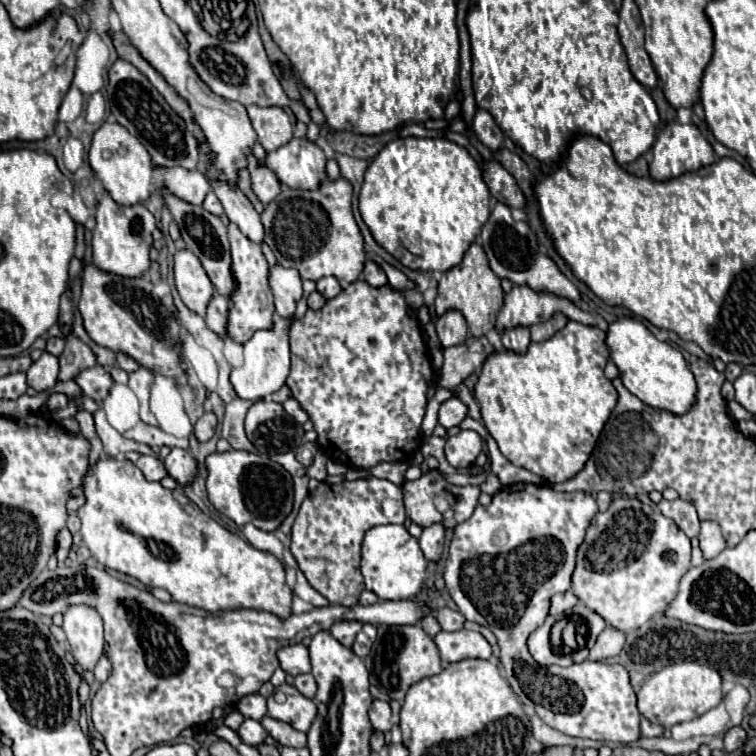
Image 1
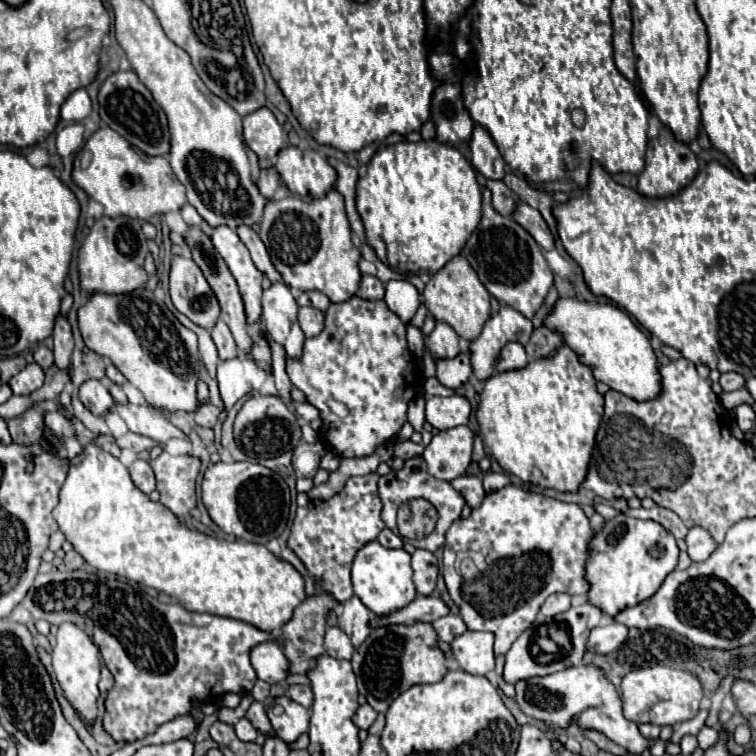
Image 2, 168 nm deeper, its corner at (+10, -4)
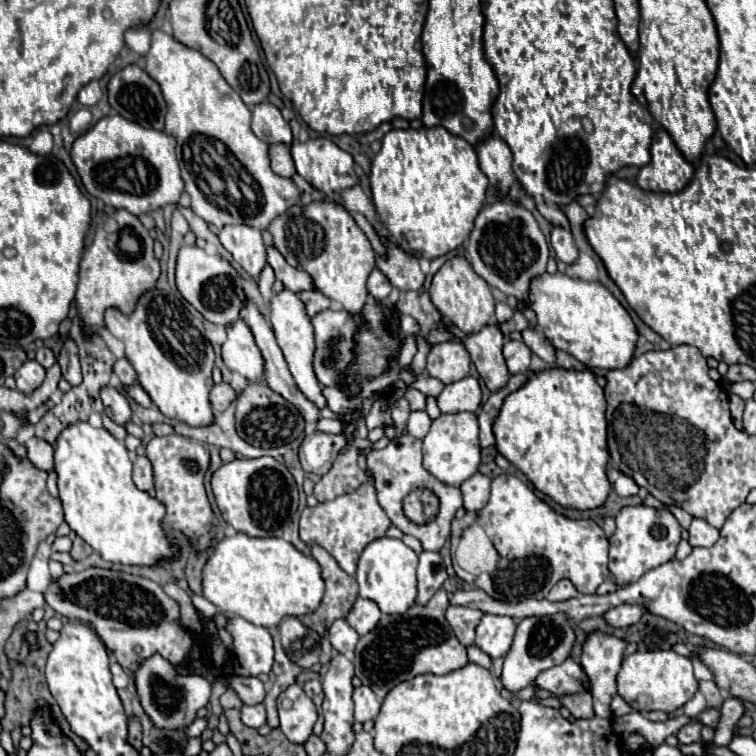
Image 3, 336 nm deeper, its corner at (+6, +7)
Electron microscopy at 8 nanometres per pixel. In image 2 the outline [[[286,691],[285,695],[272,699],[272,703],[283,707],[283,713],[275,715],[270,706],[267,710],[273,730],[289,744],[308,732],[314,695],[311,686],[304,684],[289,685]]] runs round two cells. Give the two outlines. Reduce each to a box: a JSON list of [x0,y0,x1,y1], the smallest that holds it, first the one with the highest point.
[[286,685,314,710],[267,694,310,744]]

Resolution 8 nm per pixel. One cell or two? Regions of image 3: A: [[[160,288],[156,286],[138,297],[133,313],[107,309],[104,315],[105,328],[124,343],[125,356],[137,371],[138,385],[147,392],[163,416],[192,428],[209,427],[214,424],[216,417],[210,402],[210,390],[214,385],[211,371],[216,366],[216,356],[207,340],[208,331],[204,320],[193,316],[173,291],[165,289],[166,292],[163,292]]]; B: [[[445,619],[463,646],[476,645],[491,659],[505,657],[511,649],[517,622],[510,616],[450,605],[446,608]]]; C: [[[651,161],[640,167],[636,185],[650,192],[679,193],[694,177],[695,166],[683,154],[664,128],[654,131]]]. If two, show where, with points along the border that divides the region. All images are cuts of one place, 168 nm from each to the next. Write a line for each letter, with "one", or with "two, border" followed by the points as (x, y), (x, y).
A: one
B: two, border (484, 613), (475, 628), (474, 644)
C: one

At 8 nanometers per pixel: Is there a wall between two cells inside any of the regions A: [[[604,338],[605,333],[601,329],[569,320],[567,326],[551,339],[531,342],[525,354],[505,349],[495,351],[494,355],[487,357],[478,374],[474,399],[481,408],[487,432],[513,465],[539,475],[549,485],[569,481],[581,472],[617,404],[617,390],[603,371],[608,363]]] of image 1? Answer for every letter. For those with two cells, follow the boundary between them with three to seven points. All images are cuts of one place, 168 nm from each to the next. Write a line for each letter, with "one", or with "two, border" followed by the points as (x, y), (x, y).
A: one

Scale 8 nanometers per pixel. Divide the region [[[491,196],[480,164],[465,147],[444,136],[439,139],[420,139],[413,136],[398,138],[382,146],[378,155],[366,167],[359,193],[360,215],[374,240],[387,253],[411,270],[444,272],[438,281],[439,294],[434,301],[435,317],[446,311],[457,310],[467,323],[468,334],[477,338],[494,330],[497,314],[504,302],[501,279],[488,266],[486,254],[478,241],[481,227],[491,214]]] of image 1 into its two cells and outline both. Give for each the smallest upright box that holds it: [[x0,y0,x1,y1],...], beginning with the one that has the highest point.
[[358,136,491,272],[434,241,504,338]]

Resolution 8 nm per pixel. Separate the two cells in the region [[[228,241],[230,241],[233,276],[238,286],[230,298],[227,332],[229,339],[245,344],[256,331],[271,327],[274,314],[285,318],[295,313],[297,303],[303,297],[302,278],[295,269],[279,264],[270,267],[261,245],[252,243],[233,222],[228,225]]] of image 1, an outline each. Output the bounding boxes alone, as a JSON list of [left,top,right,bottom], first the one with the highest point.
[[227,222,276,344],[269,264,303,317]]

